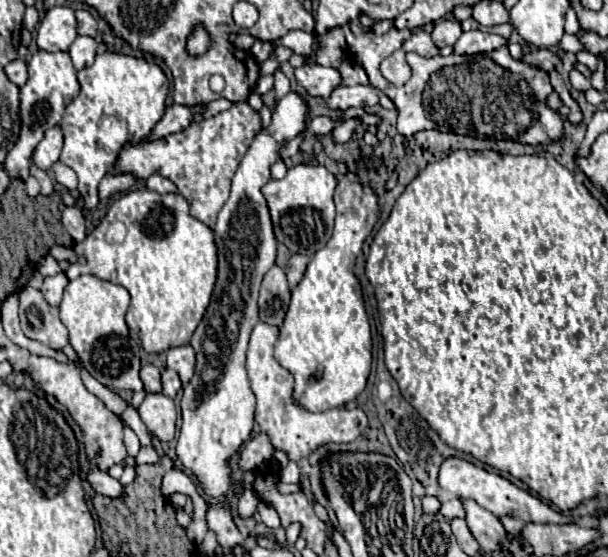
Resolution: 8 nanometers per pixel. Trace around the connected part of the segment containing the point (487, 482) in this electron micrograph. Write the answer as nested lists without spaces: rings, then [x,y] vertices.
[[[448,458],[444,460],[442,468],[440,468],[440,486],[452,494],[456,494],[460,500],[474,500],[478,502],[482,508],[490,510],[496,516],[514,516],[520,518],[524,522],[534,522],[534,524],[570,524],[570,522],[578,522],[576,516],[564,516],[556,510],[552,510],[546,502],[542,502],[540,498],[532,496],[530,492],[514,486],[510,480],[502,478],[500,474],[492,474],[486,472],[484,468],[478,468],[466,460],[460,458]]]

